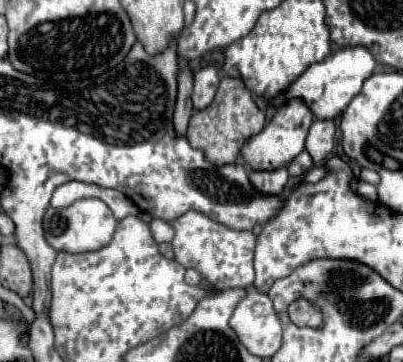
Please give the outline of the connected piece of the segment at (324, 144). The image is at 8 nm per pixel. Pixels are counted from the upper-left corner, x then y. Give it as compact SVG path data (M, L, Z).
M316 119L312 123L308 139L306 139L306 151L310 151L316 165L320 165L332 151L334 133L336 133L334 119Z

